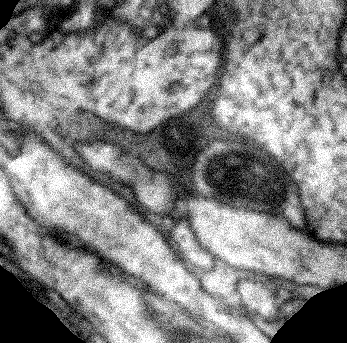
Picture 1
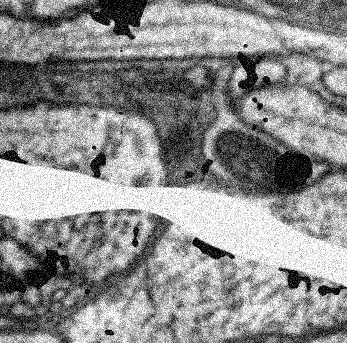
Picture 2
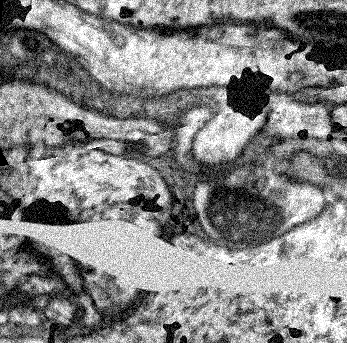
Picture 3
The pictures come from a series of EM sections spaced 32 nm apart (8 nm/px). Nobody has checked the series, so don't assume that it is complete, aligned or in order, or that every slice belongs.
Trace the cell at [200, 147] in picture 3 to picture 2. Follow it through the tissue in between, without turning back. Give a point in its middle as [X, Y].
[269, 71]

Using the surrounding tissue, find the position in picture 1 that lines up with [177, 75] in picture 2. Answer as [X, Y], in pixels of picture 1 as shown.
[135, 183]

